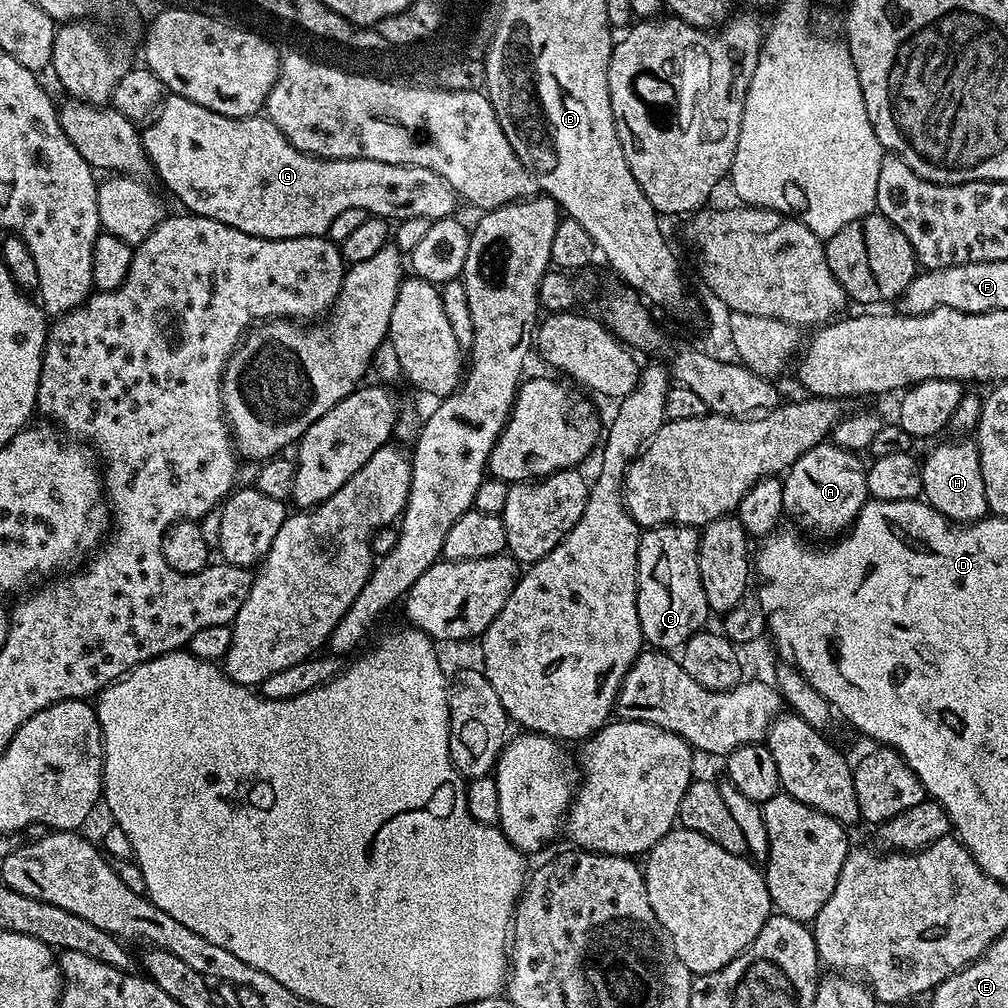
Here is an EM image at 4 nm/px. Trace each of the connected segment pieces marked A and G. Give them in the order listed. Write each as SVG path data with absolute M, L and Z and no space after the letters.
M825 442L806 450L806 454L802 454L802 458L798 458L798 462L794 462L783 477L785 513L789 517L800 516L799 527L809 528L816 536L824 536L820 538L836 538L847 532L858 518L862 506L870 499L866 464L860 459L857 453L848 452L831 442Z
M165 95L154 119L142 132L145 154L151 161L160 180L180 188L180 200L191 215L205 216L214 222L234 226L251 236L271 240L285 240L299 236L324 236L330 222L342 214L342 210L366 210L369 217L383 217L389 222L410 218L424 218L431 222L451 217L456 211L458 197L438 174L413 164L387 164L372 162L366 158L351 160L323 160L320 156L307 156L300 152L274 126L267 115L234 118L206 110L190 98Z

